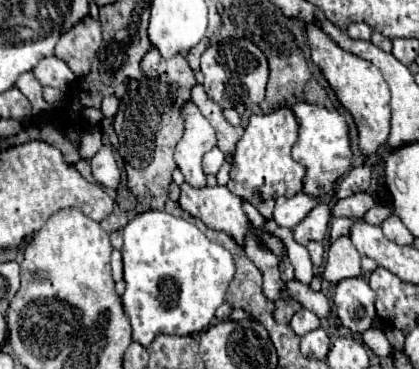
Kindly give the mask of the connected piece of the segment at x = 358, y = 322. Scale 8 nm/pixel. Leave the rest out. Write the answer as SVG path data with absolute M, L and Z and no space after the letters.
M346 278L336 286L336 316L340 318L344 328L362 334L372 326L372 320L376 316L374 300L376 294L364 278Z

